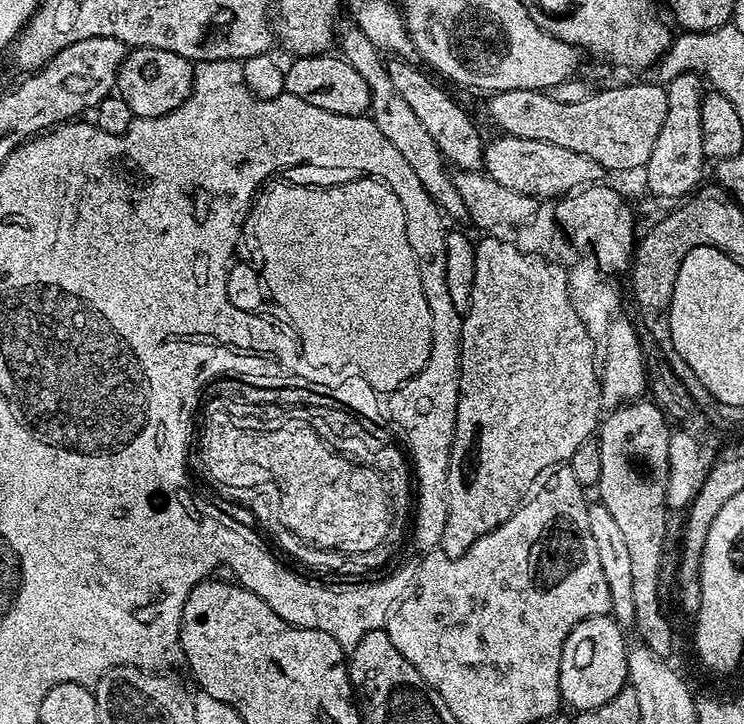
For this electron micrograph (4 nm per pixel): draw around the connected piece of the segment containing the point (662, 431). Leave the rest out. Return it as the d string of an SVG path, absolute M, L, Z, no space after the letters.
M641 398L627 406L621 407L619 410L613 411L611 414L603 417L602 423L598 428L598 443L600 445L600 453L602 454L602 478L598 485L599 503L604 504L609 510L611 517L614 518L615 524L618 525L620 532L623 533L624 541L626 541L627 549L630 550L631 557L631 577L634 586L634 631L640 635L639 643L648 647L650 650L659 654L667 654L672 648L672 628L668 625L668 620L664 617L664 612L660 609L660 563L664 560L664 539L668 536L668 515L670 509L668 507L668 499L666 498L666 486L668 485L668 459L670 458L670 421L664 415L664 412L651 399Z

